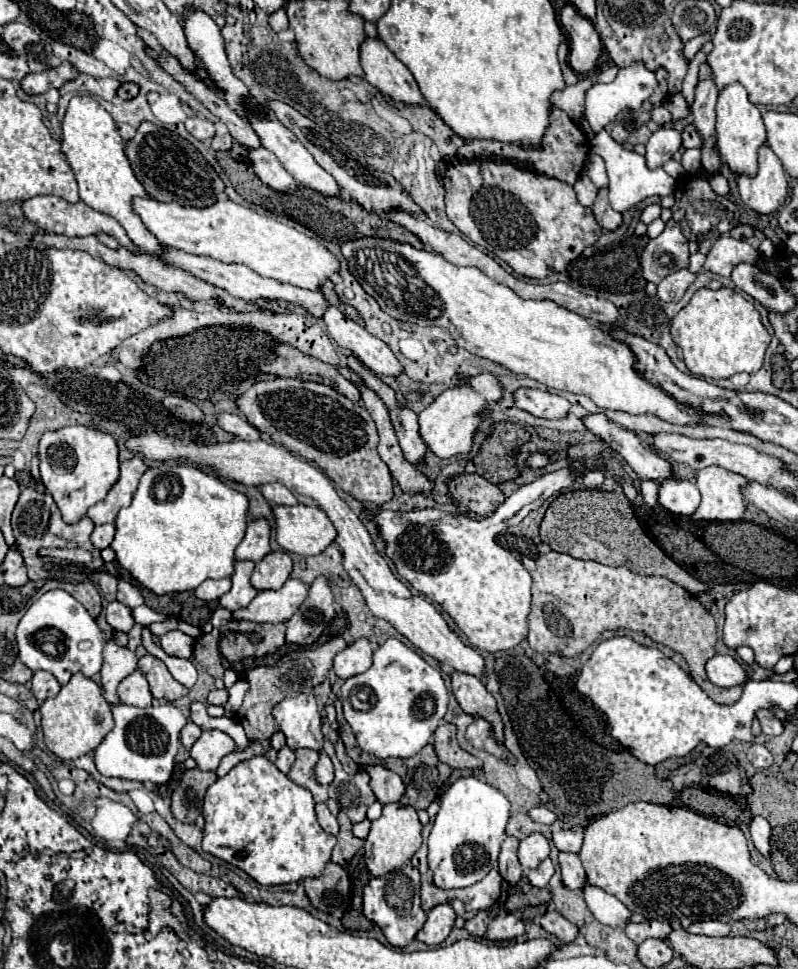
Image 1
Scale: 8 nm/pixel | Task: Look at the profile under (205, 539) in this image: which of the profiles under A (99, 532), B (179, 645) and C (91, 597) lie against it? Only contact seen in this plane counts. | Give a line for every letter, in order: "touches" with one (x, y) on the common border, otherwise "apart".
A: touches (114, 535)
B: apart
C: apart

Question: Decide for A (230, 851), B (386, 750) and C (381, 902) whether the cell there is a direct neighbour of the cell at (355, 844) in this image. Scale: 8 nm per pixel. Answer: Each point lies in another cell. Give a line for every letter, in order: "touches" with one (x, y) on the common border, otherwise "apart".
A: touches (333, 848)
B: apart
C: apart

